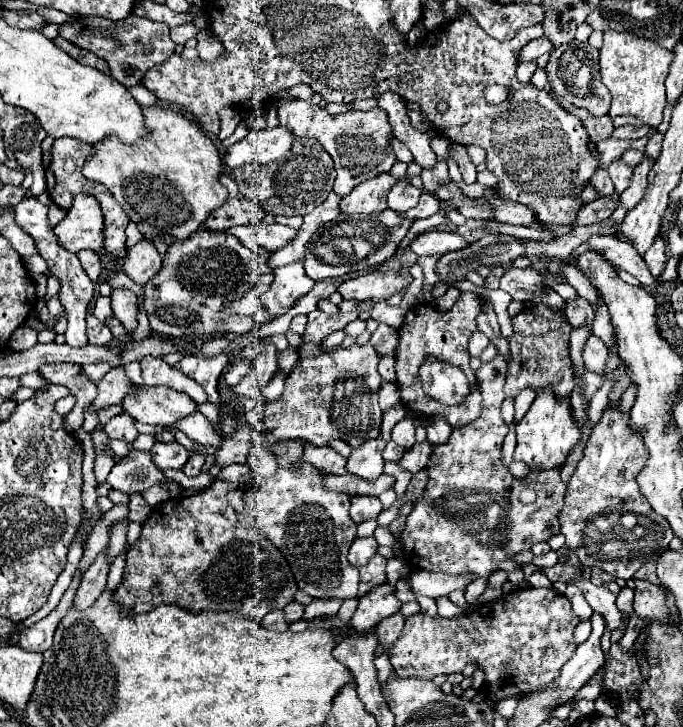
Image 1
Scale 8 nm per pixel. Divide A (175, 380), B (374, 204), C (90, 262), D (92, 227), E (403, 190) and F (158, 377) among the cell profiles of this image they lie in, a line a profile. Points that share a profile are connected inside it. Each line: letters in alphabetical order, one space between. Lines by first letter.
A F
B
C
D
E

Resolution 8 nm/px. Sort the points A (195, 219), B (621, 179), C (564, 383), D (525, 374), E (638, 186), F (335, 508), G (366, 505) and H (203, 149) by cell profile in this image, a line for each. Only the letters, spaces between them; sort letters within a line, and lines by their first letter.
A H
B
C D
E
F
G

